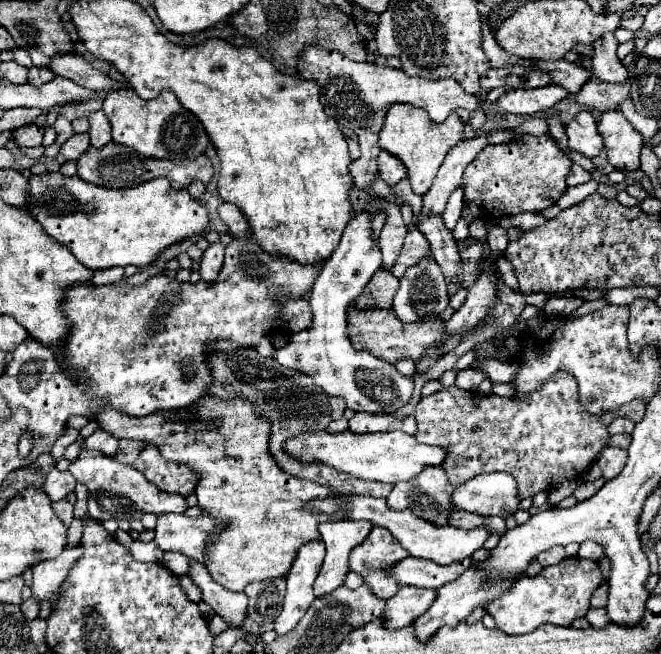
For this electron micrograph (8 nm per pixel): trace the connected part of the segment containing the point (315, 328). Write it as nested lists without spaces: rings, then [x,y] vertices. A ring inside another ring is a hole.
[[[362,210],[356,212],[356,216],[348,222],[338,248],[322,266],[322,274],[316,278],[310,292],[308,300],[314,312],[312,326],[292,334],[290,342],[284,348],[276,350],[274,360],[280,362],[284,368],[312,376],[312,380],[328,396],[342,396],[346,400],[346,406],[354,412],[396,412],[412,396],[412,378],[398,374],[392,364],[368,356],[368,352],[358,352],[346,332],[348,306],[362,292],[364,284],[372,278],[372,272],[382,266],[382,254],[380,246],[374,240],[372,220],[372,214]]]

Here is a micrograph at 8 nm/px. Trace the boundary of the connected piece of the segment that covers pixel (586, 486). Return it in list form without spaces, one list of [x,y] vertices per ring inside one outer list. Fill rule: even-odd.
[[[598,478],[598,480],[592,480],[592,482],[584,482],[584,484],[574,492],[574,498],[576,498],[578,502],[582,502],[582,500],[590,498],[592,494],[596,494],[596,490],[598,490],[604,482],[606,482],[604,478]]]

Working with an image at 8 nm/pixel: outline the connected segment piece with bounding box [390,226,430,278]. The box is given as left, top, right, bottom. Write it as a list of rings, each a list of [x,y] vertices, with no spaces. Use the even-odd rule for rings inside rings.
[[[410,228],[408,234],[406,234],[406,240],[404,240],[404,246],[390,270],[390,274],[394,274],[396,278],[402,278],[406,268],[410,268],[412,264],[416,264],[422,256],[430,256],[430,248],[428,248],[428,242],[424,240],[424,234],[418,232],[418,228]]]

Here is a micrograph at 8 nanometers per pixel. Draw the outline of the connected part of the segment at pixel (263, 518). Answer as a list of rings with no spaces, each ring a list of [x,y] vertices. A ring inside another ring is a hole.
[[[204,396],[194,404],[200,412],[200,416],[220,416],[224,424],[220,424],[220,430],[216,432],[204,432],[204,436],[184,436],[184,424],[180,424],[180,416],[176,412],[154,412],[152,416],[124,416],[122,412],[116,412],[114,408],[106,408],[96,416],[96,422],[100,428],[116,436],[118,440],[140,440],[144,444],[156,444],[160,454],[166,460],[176,460],[180,464],[186,464],[192,472],[196,472],[198,484],[196,484],[196,498],[198,498],[198,508],[202,510],[202,516],[212,516],[216,520],[224,520],[224,528],[220,532],[210,534],[208,548],[204,552],[206,556],[206,570],[210,576],[222,584],[228,590],[242,592],[246,584],[266,580],[266,578],[276,578],[276,576],[286,576],[288,568],[296,556],[296,548],[310,540],[318,540],[318,524],[324,520],[342,520],[346,518],[344,512],[334,512],[332,516],[324,516],[318,512],[308,512],[304,510],[304,504],[308,498],[328,498],[328,494],[336,496],[330,488],[324,488],[316,482],[300,480],[294,476],[288,476],[286,472],[280,472],[278,464],[272,460],[268,454],[268,424],[256,412],[254,404],[246,402],[244,398],[232,398],[232,400],[220,400],[216,396]]]

